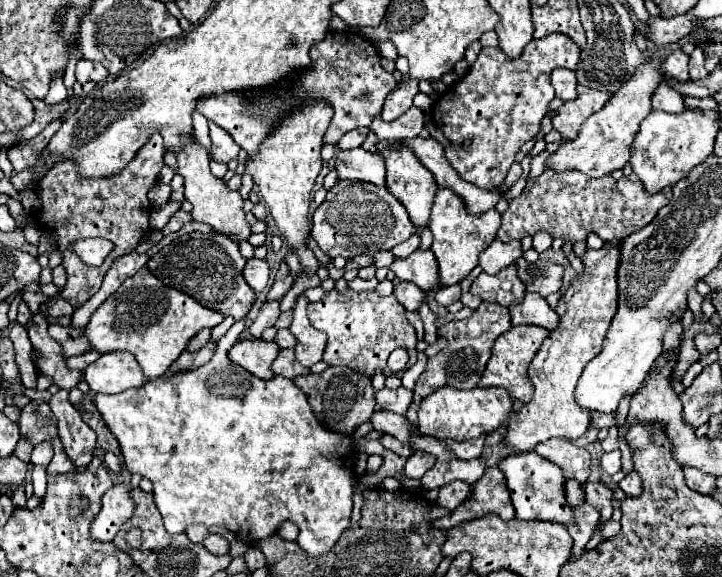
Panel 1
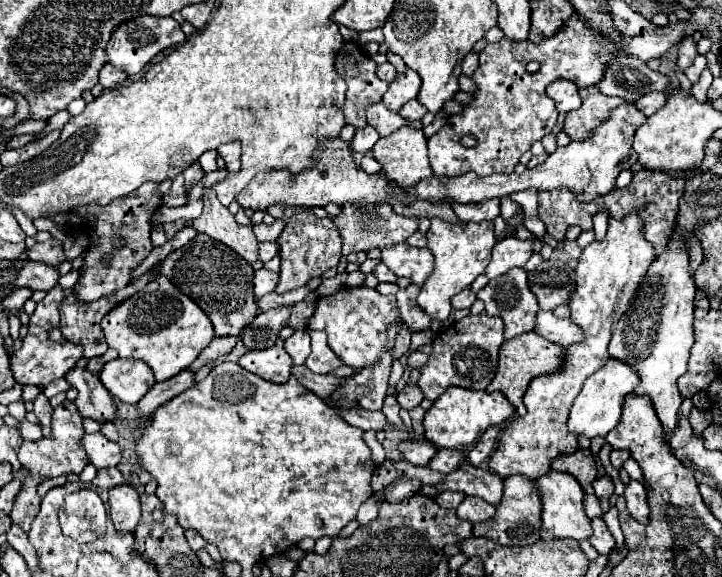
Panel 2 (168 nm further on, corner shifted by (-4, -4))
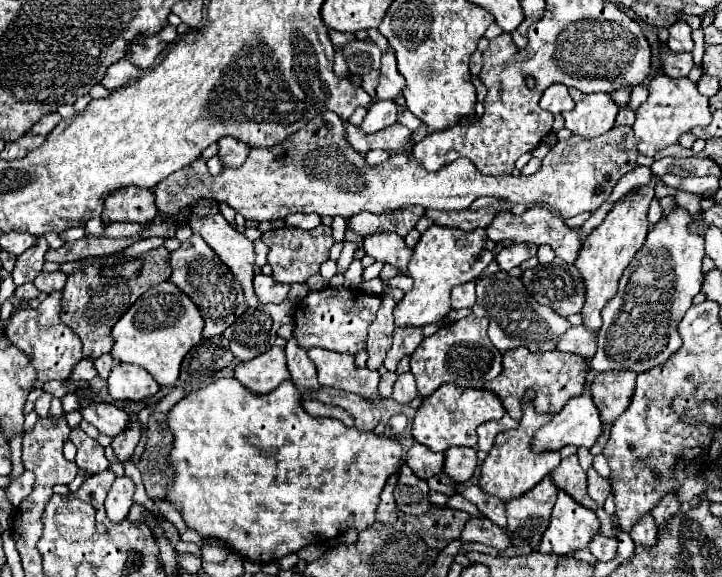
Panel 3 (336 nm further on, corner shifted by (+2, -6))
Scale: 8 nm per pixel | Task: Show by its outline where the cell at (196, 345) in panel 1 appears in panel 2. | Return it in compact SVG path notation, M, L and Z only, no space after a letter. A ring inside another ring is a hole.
M216 336L216 338L212 338L212 342L196 356L196 360L194 360L188 368L190 368L192 372L198 372L198 370L204 368L208 362L216 362L216 360L228 356L230 350L234 348L236 340L238 340L236 336Z

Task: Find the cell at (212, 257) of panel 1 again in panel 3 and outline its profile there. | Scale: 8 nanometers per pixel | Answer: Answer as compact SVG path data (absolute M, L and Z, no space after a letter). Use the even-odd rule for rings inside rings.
M192 234L192 238L182 242L178 250L170 252L170 266L172 266L172 276L168 280L176 284L198 306L204 318L204 332L202 332L204 338L220 336L248 308L242 284L234 278L228 266L222 264L222 260L218 260L216 252L198 234Z

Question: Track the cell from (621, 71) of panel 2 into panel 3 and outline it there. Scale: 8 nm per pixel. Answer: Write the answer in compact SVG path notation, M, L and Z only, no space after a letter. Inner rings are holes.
M622 86L622 88L614 90L610 96L612 96L612 100L614 100L618 106L626 106L626 104L630 102L630 92L632 92L630 86Z

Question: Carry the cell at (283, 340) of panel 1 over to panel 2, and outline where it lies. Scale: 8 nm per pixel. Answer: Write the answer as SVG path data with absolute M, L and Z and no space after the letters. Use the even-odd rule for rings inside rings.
M296 330L286 342L284 342L286 352L292 356L294 364L304 364L304 360L310 354L310 334L306 330Z

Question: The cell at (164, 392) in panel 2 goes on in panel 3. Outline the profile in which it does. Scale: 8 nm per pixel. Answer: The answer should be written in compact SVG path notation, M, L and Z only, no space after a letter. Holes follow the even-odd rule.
M130 418L128 422L128 428L124 432L120 432L120 436L114 436L112 440L112 448L118 456L118 460L128 460L136 448L136 444L140 442L140 436L142 436L142 424L140 420L136 418Z

